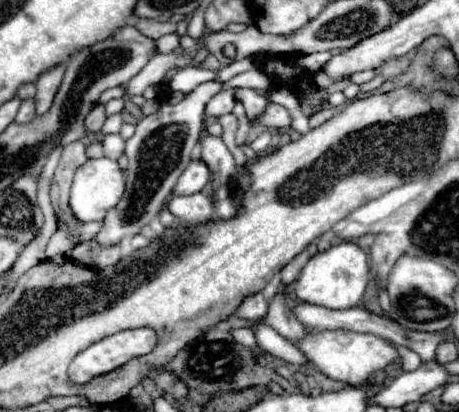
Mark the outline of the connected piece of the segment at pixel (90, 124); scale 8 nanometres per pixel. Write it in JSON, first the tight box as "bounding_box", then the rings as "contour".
{"bounding_box":[85,104,105,136],"contour":[[[97,104],[97,106],[87,114],[87,118],[85,118],[85,134],[87,134],[87,136],[97,134],[97,132],[101,130],[103,122],[105,122],[105,106],[103,106],[103,104]]]}

